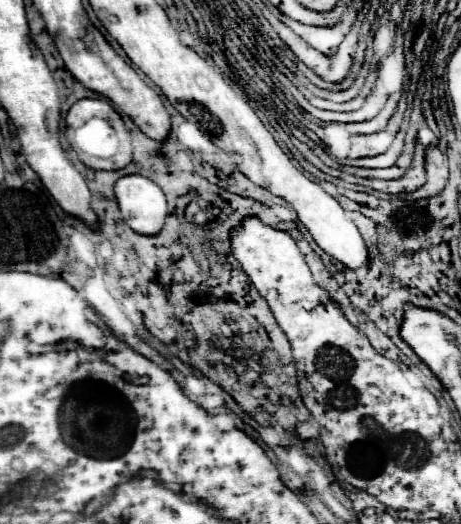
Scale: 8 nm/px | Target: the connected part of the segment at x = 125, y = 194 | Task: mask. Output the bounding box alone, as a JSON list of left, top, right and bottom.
[115,175,167,235]

